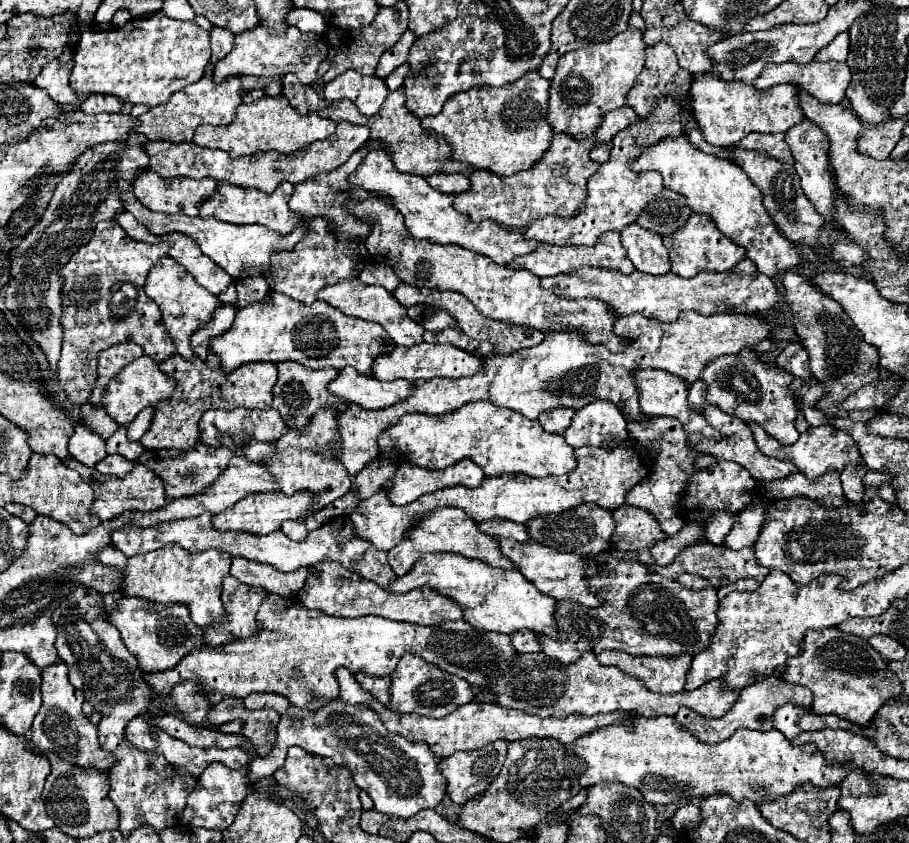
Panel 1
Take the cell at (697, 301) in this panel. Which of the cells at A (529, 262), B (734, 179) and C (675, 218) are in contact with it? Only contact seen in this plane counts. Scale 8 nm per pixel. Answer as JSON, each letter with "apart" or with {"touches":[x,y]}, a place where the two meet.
{"A":{"touches":[590,266]},"B":{"touches":[759,270]},"C":"apart"}

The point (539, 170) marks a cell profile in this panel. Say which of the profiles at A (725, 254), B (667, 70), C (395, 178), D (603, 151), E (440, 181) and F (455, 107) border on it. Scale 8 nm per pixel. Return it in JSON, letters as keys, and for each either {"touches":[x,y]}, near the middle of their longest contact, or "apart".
{"A":"apart","B":{"touches":[633,109]},"C":{"touches":[475,220]},"D":{"touches":[592,147]},"E":{"touches":[467,190]},"F":{"touches":[519,170]}}

